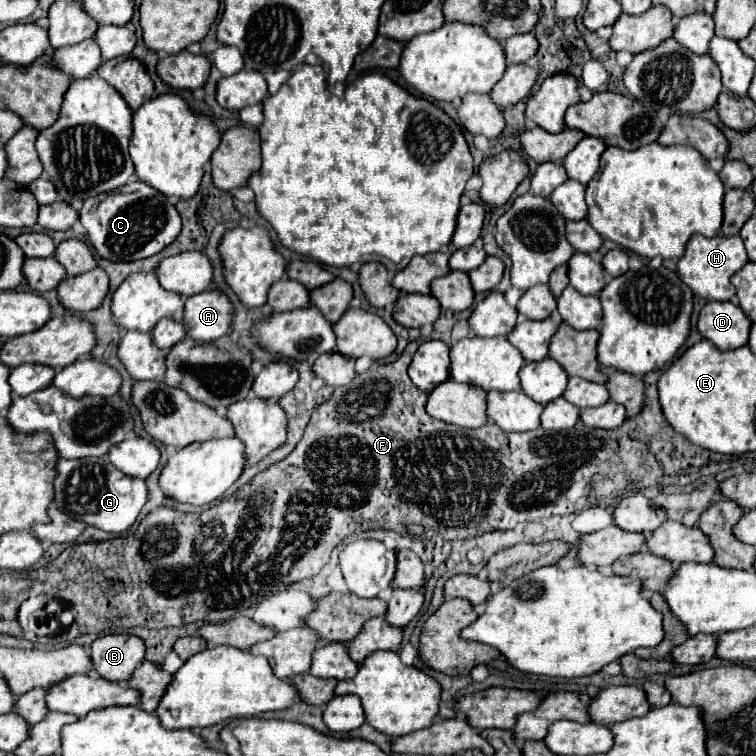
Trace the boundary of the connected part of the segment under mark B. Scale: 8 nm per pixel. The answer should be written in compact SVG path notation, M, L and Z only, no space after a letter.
M106 634L92 642L94 670L112 682L132 678L132 670L142 664L146 656L146 644L134 634Z

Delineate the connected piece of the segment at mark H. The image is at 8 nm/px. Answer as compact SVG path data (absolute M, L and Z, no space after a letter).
M696 234L688 240L684 256L678 260L678 276L684 280L684 284L688 284L688 288L692 288L694 296L700 296L704 300L730 300L736 294L736 288L732 286L730 278L746 262L748 256L740 236L704 238Z

